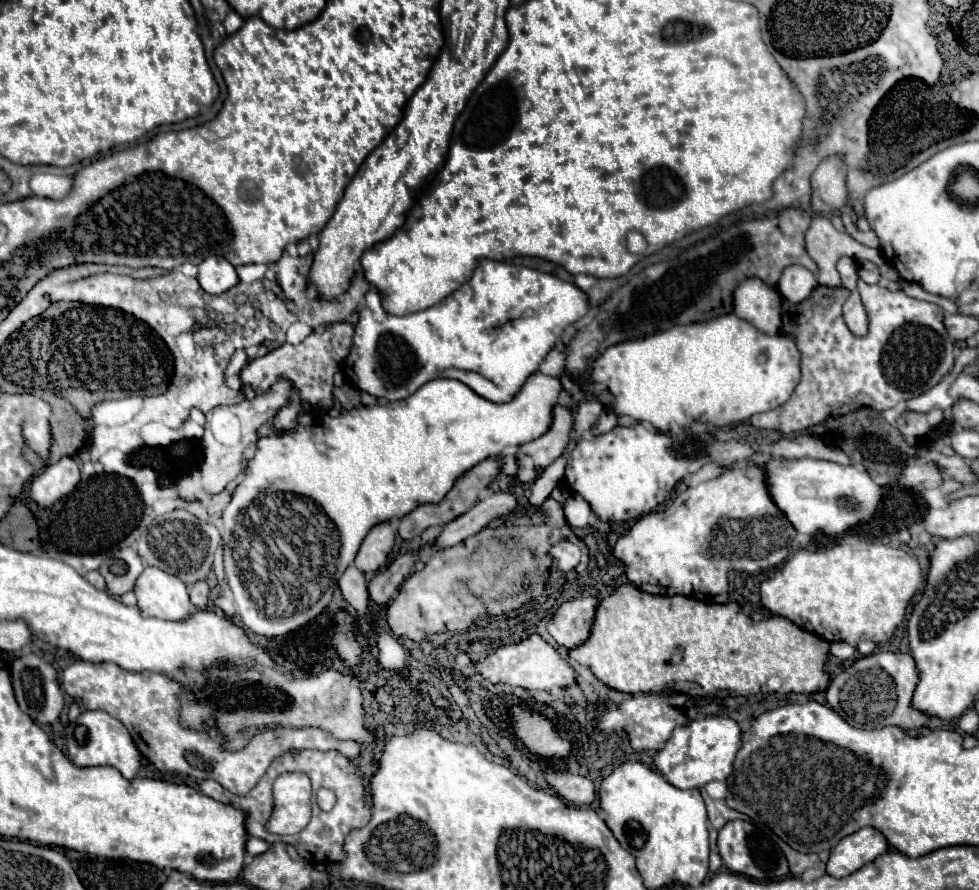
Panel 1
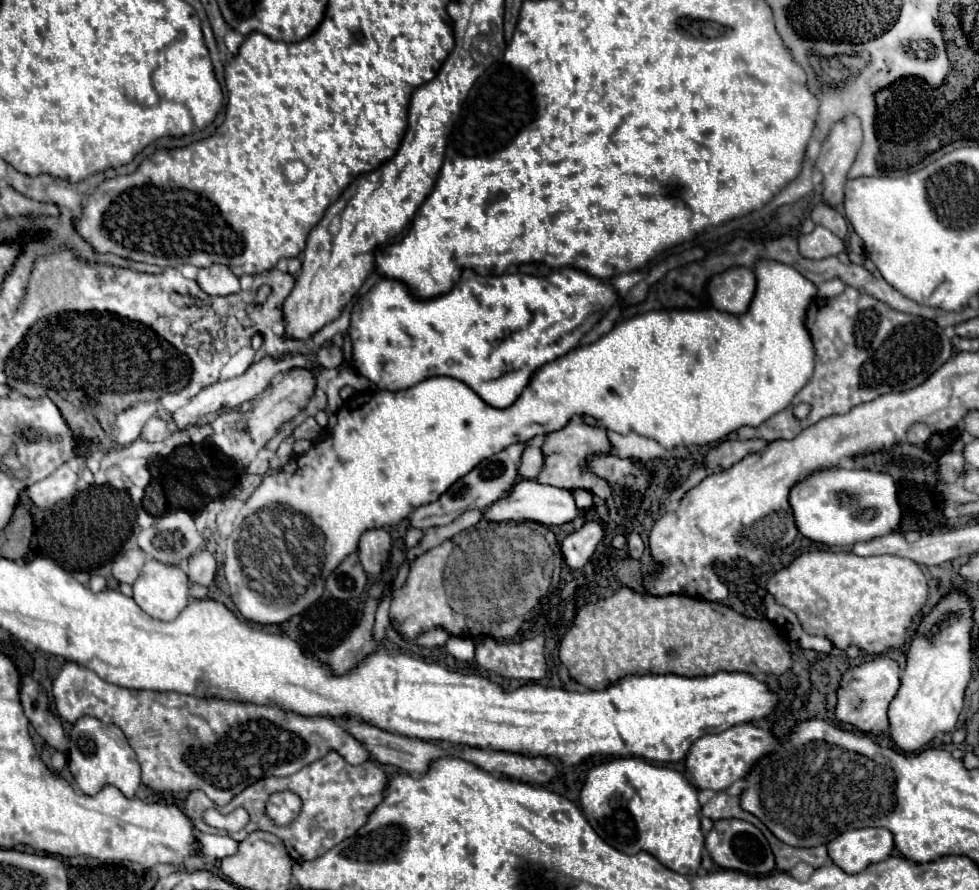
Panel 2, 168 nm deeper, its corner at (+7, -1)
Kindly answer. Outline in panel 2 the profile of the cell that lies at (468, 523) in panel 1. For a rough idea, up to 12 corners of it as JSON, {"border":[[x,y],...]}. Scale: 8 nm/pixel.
{"border":[[520,479],[486,521],[562,525],[578,513],[568,489]]}

